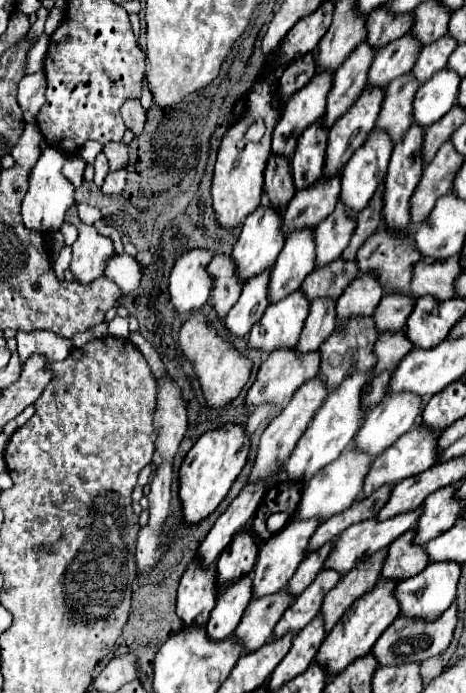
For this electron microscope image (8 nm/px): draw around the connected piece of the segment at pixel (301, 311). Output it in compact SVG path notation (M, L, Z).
M292 291L286 299L272 303L262 319L250 331L250 345L260 347L264 353L272 353L278 347L294 347L304 327L310 301L302 291Z

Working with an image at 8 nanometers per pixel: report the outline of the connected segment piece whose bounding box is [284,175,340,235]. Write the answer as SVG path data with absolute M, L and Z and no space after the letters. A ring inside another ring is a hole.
M340 175L338 179L330 179L330 183L314 183L314 187L296 191L294 199L288 203L284 213L284 233L292 233L304 227L316 227L326 215L330 215L336 207L340 191Z

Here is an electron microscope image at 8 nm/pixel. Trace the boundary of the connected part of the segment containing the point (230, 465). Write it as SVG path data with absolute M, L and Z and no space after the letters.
M226 423L220 429L206 431L188 451L180 469L180 501L184 505L184 521L198 523L206 519L226 497L234 479L246 465L250 451L250 435L238 423Z

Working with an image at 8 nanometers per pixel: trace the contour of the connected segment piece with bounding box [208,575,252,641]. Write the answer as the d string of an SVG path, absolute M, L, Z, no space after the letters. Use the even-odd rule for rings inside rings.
M250 575L242 577L242 581L230 583L230 587L224 587L220 591L218 603L208 619L208 635L212 639L220 641L220 639L226 639L230 633L234 633L250 599L252 599Z

